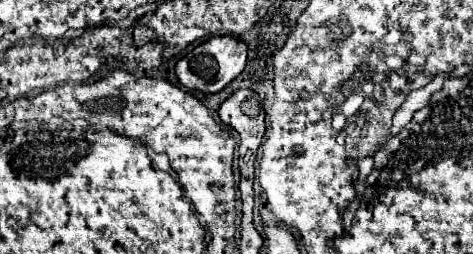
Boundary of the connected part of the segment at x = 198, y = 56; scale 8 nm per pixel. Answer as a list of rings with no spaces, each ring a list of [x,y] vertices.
[[[223,35],[223,37],[213,37],[209,41],[203,41],[183,59],[179,59],[175,65],[175,75],[179,83],[189,91],[219,93],[225,85],[229,85],[245,69],[245,63],[247,63],[247,45],[243,41]]]

